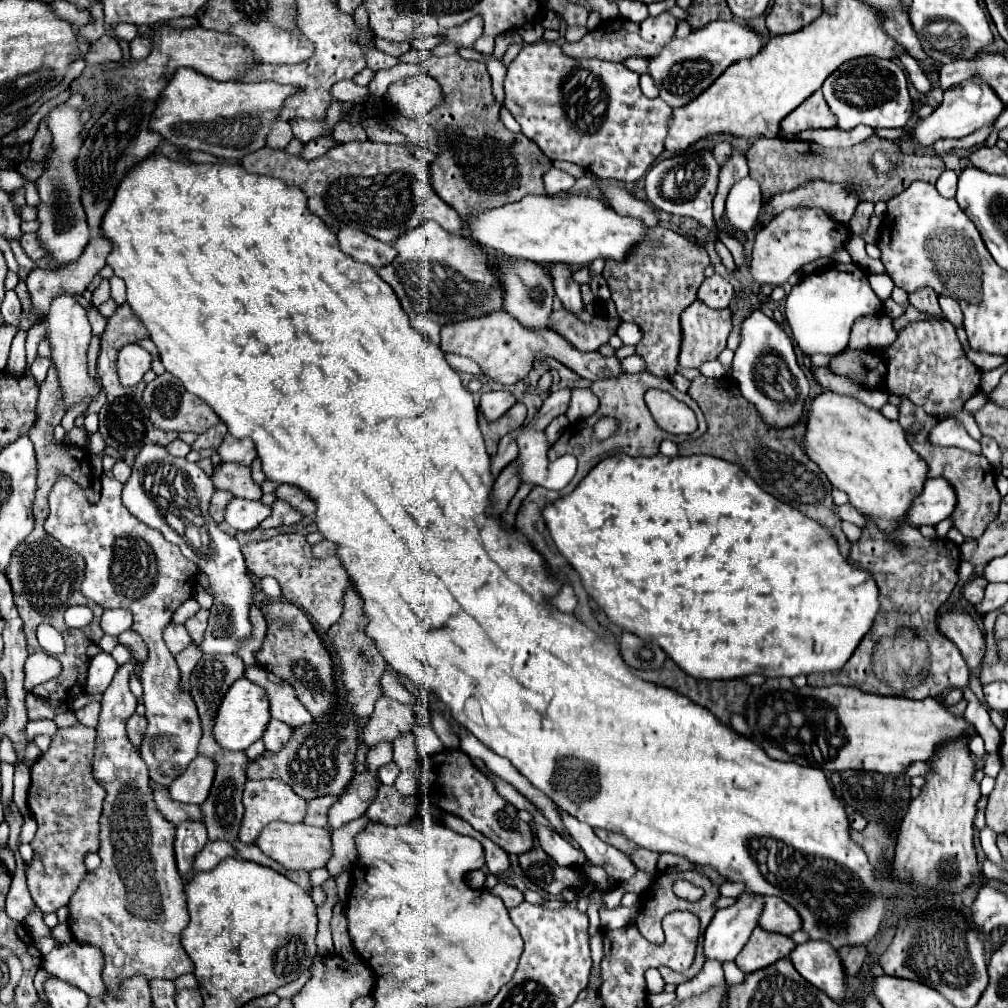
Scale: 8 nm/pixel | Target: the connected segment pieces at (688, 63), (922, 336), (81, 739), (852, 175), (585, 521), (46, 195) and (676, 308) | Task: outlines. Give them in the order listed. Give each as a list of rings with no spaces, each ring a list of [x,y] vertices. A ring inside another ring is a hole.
[[[713,21],[701,29],[693,29],[685,39],[673,37],[665,49],[661,49],[655,57],[649,57],[649,75],[659,89],[659,97],[669,107],[683,107],[697,99],[711,83],[735,61],[749,59],[757,55],[761,49],[759,35],[743,27],[737,21]]]
[[[913,321],[907,323],[887,353],[887,391],[891,395],[907,397],[911,403],[923,407],[929,415],[951,415],[959,411],[965,401],[977,393],[981,371],[963,355],[955,327],[941,321]]]
[[[83,725],[57,729],[49,751],[43,753],[31,767],[27,803],[39,829],[31,841],[35,853],[25,873],[31,897],[41,911],[57,911],[69,903],[87,873],[83,865],[85,853],[99,849],[99,817],[105,789],[97,785],[91,773],[93,747],[95,729]]]
[[[871,135],[867,141],[853,145],[849,149],[825,149],[817,143],[799,141],[799,139],[787,141],[781,137],[773,137],[773,139],[759,137],[747,151],[747,161],[749,161],[749,177],[761,183],[763,197],[771,197],[773,193],[783,189],[795,189],[797,185],[801,185],[801,181],[807,181],[807,179],[823,179],[823,181],[851,183],[851,187],[857,189],[857,195],[861,197],[861,201],[875,201],[875,203],[889,201],[897,193],[905,191],[917,179],[935,183],[939,175],[945,171],[941,157],[921,155],[921,153],[905,155],[899,151],[897,143],[879,139],[877,135]],[[877,149],[883,149],[885,153],[889,153],[889,157],[897,157],[897,169],[893,173],[881,175],[881,173],[875,173],[875,169],[871,169],[871,155]]]
[[[619,453],[607,457],[589,471],[589,475],[581,481],[581,485],[577,485],[577,489],[571,495],[547,505],[543,517],[547,521],[557,549],[577,569],[583,587],[607,613],[607,617],[615,625],[639,635],[641,639],[655,641],[657,645],[661,645],[661,649],[687,675],[693,675],[697,679],[739,679],[753,673],[759,673],[763,677],[835,673],[849,661],[855,647],[871,629],[873,621],[881,611],[879,589],[873,575],[867,569],[849,563],[849,559],[841,555],[839,543],[827,527],[823,527],[817,521],[811,521],[807,515],[801,515],[801,511],[797,511],[795,507],[789,507],[765,493],[751,477],[745,475],[745,471],[739,465],[711,455],[675,456],[671,461],[664,455],[629,457]]]
[[[59,105],[47,115],[47,125],[53,133],[53,153],[45,161],[47,163],[45,173],[37,181],[37,191],[41,197],[41,205],[37,207],[39,211],[37,219],[41,227],[37,235],[41,237],[41,243],[49,249],[53,259],[59,265],[67,265],[69,261],[75,261],[83,253],[85,245],[91,239],[89,227],[85,225],[85,211],[81,209],[81,201],[79,201],[81,185],[77,181],[77,173],[73,173],[73,157],[77,157],[79,153],[81,133],[85,125],[79,121],[79,111],[65,105]]]
[[[661,225],[651,229],[651,233],[657,241],[661,241],[657,249],[653,249],[653,245],[641,245],[629,261],[605,261],[603,277],[607,279],[611,299],[621,321],[635,323],[643,331],[643,339],[637,343],[637,355],[647,363],[647,371],[669,379],[677,369],[677,353],[681,343],[679,315],[695,301],[697,289],[705,279],[703,271],[711,263],[705,247],[699,247],[693,239]]]

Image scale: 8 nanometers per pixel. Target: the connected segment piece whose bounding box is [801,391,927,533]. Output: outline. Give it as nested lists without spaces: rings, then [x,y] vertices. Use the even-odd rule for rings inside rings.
[[[835,391],[817,395],[801,421],[807,427],[801,441],[807,457],[823,469],[833,487],[849,495],[849,503],[857,511],[891,533],[893,521],[903,519],[911,499],[921,493],[927,473],[925,461],[909,447],[901,425],[885,419],[859,399]]]

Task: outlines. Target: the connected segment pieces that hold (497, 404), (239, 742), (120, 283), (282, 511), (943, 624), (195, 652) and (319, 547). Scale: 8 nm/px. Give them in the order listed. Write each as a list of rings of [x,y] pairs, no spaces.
[[[489,391],[481,395],[479,411],[487,421],[497,421],[509,407],[515,403],[515,397],[509,391]]]
[[[245,677],[237,679],[229,691],[225,693],[225,697],[221,699],[219,707],[217,707],[217,715],[213,721],[213,737],[215,741],[223,747],[223,749],[231,749],[231,751],[245,751],[251,743],[255,743],[257,739],[261,739],[265,725],[269,723],[269,705],[267,705],[267,697],[265,691],[253,683],[249,683]]]
[[[113,276],[109,279],[110,288],[111,288],[111,298],[115,299],[117,305],[122,305],[126,302],[126,286],[124,281],[117,277]]]
[[[275,501],[271,505],[271,515],[267,519],[261,521],[261,529],[271,529],[271,527],[283,527],[283,525],[293,525],[301,521],[301,517],[297,517],[297,513],[293,513],[293,509],[289,509],[289,505],[285,505],[285,501]]]
[[[949,605],[937,619],[937,627],[949,641],[959,647],[963,659],[971,669],[981,663],[985,649],[983,635],[973,617],[965,613],[961,605]]]
[[[191,643],[189,647],[185,647],[175,659],[177,659],[177,665],[179,665],[179,671],[181,671],[181,687],[183,689],[189,689],[189,675],[195,667],[195,663],[203,657],[203,651],[201,651],[201,645],[197,643]]]
[[[321,541],[321,543],[317,543],[315,547],[313,547],[313,555],[315,557],[319,557],[319,559],[327,559],[327,557],[331,557],[331,555],[335,555],[335,545],[331,543],[331,541]]]

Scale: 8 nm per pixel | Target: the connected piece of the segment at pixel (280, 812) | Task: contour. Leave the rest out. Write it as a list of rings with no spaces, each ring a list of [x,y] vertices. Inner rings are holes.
[[[263,779],[263,781],[247,781],[245,783],[245,791],[243,791],[243,805],[245,805],[245,817],[241,821],[241,831],[239,837],[245,843],[253,843],[257,839],[257,835],[261,833],[261,829],[279,819],[285,823],[301,823],[305,817],[305,805],[307,801],[301,799],[299,795],[295,795],[295,791],[285,785],[279,779]]]

